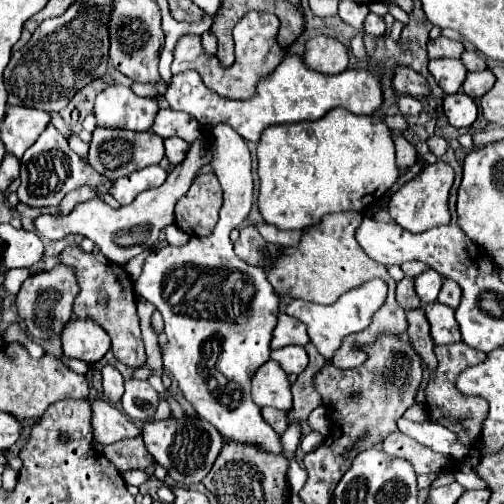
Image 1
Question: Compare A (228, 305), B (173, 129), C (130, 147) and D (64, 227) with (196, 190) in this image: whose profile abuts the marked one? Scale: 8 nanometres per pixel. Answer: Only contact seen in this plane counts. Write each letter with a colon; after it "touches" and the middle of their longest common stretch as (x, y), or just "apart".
A: touches (218, 211)
B: apart
C: apart
D: touches (180, 198)

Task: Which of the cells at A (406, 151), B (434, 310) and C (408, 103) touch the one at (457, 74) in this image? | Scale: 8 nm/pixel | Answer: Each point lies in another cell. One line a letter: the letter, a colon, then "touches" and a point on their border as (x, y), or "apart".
A: apart
B: apart
C: apart

